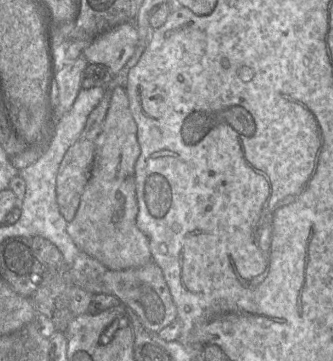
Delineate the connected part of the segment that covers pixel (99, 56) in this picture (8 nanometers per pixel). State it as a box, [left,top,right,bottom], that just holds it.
[82,22,137,76]

